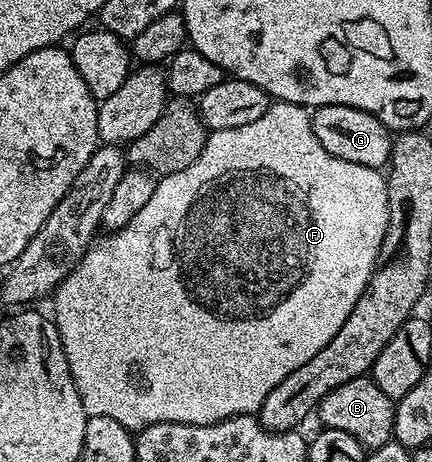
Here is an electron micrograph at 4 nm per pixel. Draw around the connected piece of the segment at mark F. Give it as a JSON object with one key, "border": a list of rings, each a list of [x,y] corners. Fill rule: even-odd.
{"border":[[[275,101],[267,108],[265,115],[261,115],[261,119],[255,120],[254,123],[245,123],[245,127],[229,127],[229,131],[217,129],[208,132],[207,142],[201,151],[201,155],[197,155],[197,159],[193,159],[193,163],[189,163],[189,167],[185,167],[185,171],[177,171],[176,173],[160,176],[155,182],[155,190],[153,191],[153,196],[149,198],[149,203],[145,203],[145,207],[141,207],[141,211],[137,211],[137,215],[133,215],[133,219],[129,219],[129,223],[125,223],[125,227],[103,235],[107,237],[100,236],[98,239],[92,240],[91,246],[87,248],[83,258],[76,263],[69,276],[55,289],[53,294],[53,302],[55,301],[53,320],[57,331],[61,335],[61,347],[65,351],[65,359],[69,363],[69,371],[73,375],[73,383],[77,387],[77,395],[81,395],[81,403],[85,407],[87,416],[109,415],[109,419],[117,419],[117,423],[121,423],[127,429],[138,431],[144,429],[146,425],[152,425],[153,423],[212,425],[230,417],[258,414],[265,395],[269,395],[269,391],[273,391],[273,387],[277,387],[277,383],[281,383],[281,379],[285,379],[285,375],[293,375],[293,371],[297,371],[297,367],[309,363],[309,359],[313,359],[313,355],[317,355],[317,351],[321,351],[321,347],[325,347],[325,343],[329,343],[329,339],[333,339],[333,335],[337,335],[337,331],[341,331],[345,319],[349,319],[349,315],[357,301],[361,299],[365,288],[363,249],[379,250],[381,243],[385,239],[386,230],[386,176],[380,170],[361,167],[361,163],[345,163],[345,159],[337,159],[337,155],[329,155],[329,151],[325,151],[325,147],[321,147],[321,142],[317,140],[317,135],[313,135],[311,113],[304,106],[294,105],[288,101]]]}

